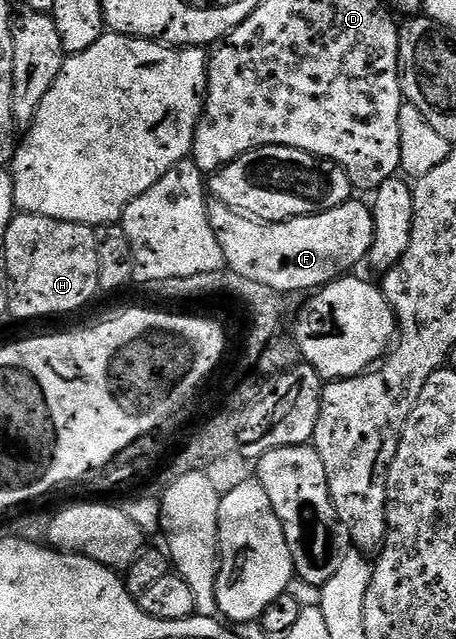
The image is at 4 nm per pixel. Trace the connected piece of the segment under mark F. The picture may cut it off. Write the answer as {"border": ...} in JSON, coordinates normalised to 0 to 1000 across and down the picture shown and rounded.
{"border":[[[770,313],[746,319],[726,329],[713,329],[706,335],[678,335],[664,341],[634,341],[627,347],[577,347],[513,329],[489,316],[471,315],[458,324],[465,363],[474,363],[474,376],[482,382],[482,394],[491,394],[496,416],[509,426],[518,426],[542,435],[588,449],[610,463],[638,463],[651,454],[689,457],[700,451],[730,441],[735,435],[757,430],[785,408],[800,405],[816,388],[816,369],[820,368],[820,330],[783,313]]]}

